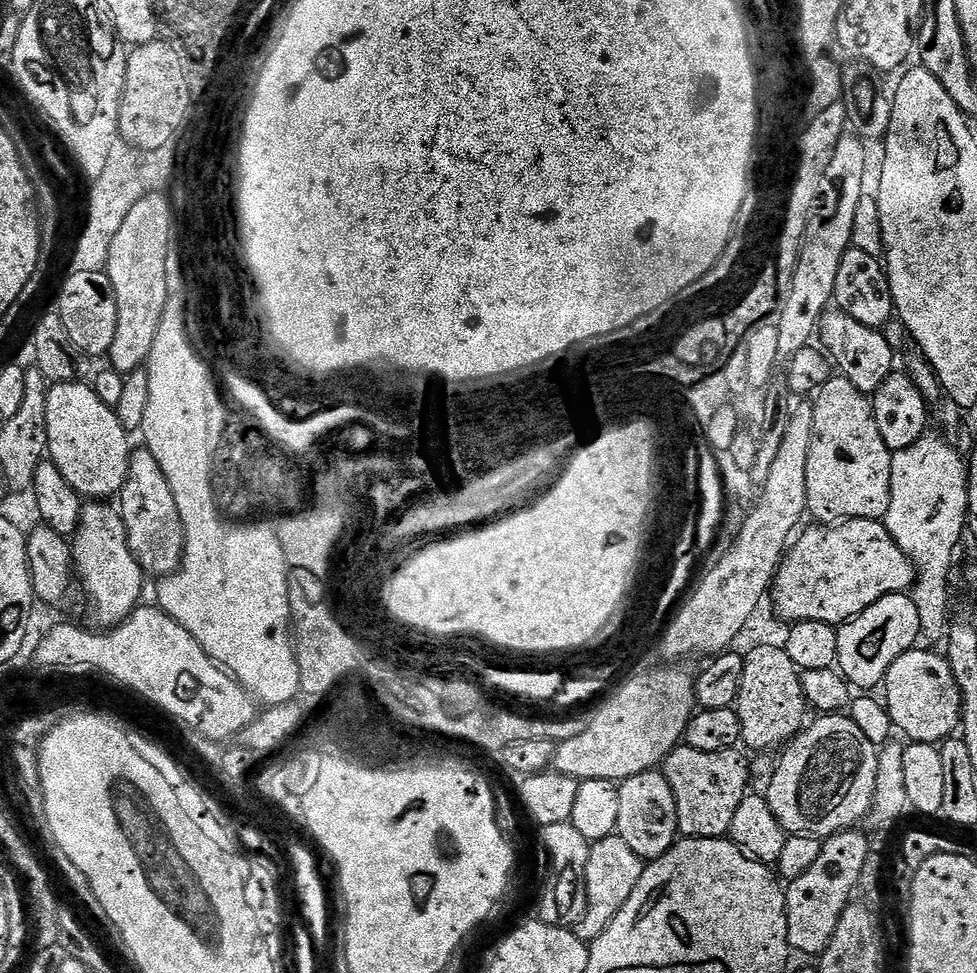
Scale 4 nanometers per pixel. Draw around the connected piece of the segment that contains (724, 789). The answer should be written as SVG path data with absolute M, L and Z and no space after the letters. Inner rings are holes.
M677 746L662 763L666 782L674 790L674 802L678 806L678 826L680 836L684 838L724 838L731 833L734 814L742 806L742 798L749 795L750 764L740 750L726 752L703 752L687 746Z

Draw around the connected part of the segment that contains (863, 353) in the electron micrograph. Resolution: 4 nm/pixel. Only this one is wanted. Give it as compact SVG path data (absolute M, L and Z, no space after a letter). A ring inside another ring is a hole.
M829 309L822 315L818 325L818 340L831 358L837 371L864 395L870 396L878 386L892 375L894 352L889 340L881 329L864 326L840 309Z

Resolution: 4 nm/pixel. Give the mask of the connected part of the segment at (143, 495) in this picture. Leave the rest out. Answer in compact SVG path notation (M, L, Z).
M146 446L133 451L128 480L118 494L119 500L118 511L126 526L128 545L136 561L149 577L171 576L184 559L184 527L178 514L178 502L174 502L174 490L170 490L170 482L166 474L162 474L158 458L154 458Z

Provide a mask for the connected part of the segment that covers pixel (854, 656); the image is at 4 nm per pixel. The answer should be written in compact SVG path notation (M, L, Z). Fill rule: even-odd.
M899 592L890 594L874 606L862 610L854 619L837 627L838 671L848 679L856 690L879 689L884 683L886 674L902 654L911 652L921 639L918 622L918 606L914 606L911 595Z

